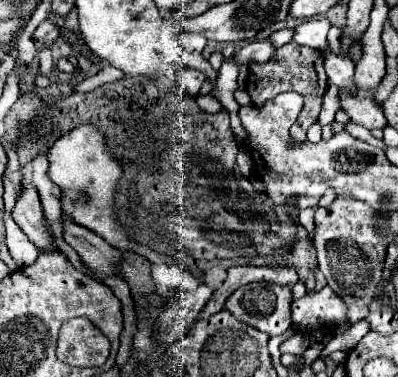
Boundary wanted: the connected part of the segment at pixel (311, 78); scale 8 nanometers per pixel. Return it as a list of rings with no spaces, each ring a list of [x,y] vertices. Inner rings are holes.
[[[287,43],[283,47],[277,49],[277,55],[269,61],[269,63],[251,63],[249,65],[249,83],[247,83],[247,93],[253,99],[255,107],[261,107],[263,101],[267,101],[269,97],[283,93],[283,91],[295,91],[305,99],[303,111],[299,115],[299,119],[295,121],[293,129],[291,129],[291,137],[295,143],[303,143],[307,127],[311,123],[317,121],[319,111],[321,111],[321,103],[323,103],[323,93],[327,91],[327,75],[323,69],[323,59],[313,59],[313,49],[309,47],[301,47],[297,43]]]

